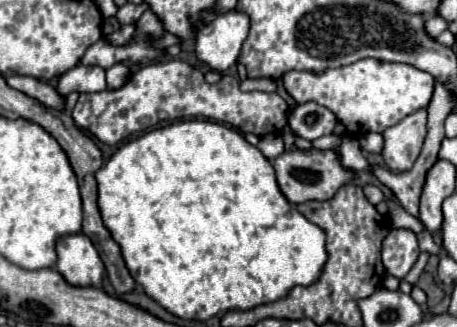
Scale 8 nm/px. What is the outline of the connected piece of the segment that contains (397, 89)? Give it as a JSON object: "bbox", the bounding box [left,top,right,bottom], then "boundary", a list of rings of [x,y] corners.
{"bbox":[282,58,434,138],"boundary":[[[364,58],[340,68],[328,68],[320,74],[292,70],[282,76],[282,82],[286,92],[298,104],[314,100],[332,110],[338,122],[346,126],[346,134],[354,138],[364,138],[370,132],[382,132],[402,122],[408,114],[426,108],[434,90],[434,78],[424,70],[374,58]]]}

